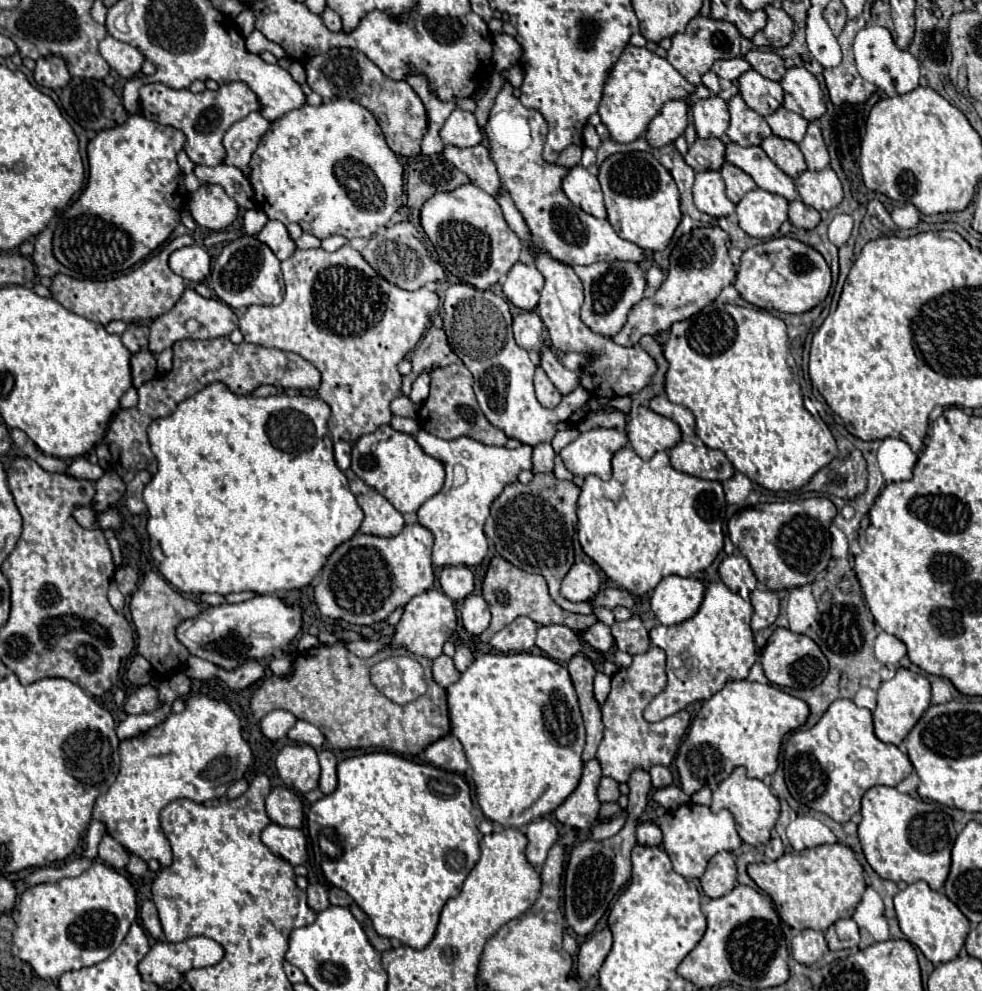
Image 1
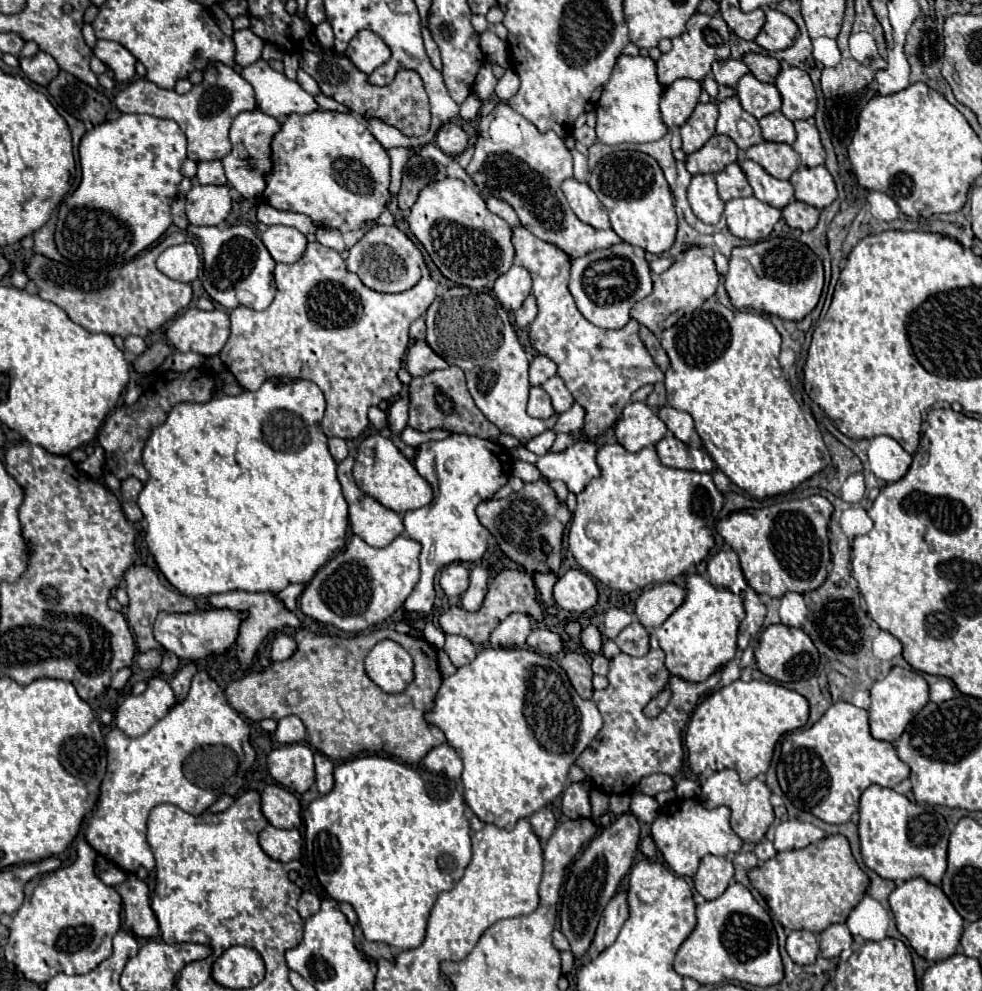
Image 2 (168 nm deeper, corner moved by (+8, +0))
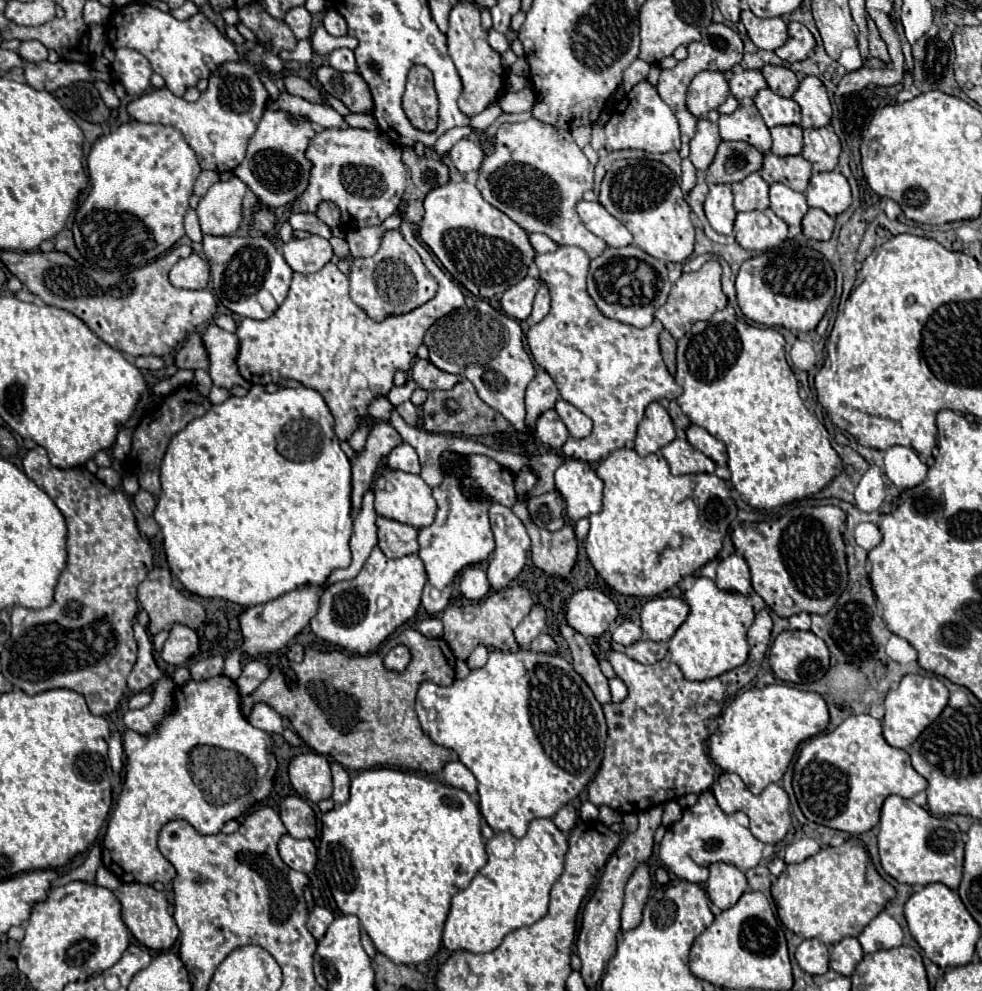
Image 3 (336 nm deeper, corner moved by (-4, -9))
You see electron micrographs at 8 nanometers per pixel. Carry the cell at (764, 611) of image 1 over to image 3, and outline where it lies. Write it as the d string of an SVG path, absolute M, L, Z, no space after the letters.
M760 612L748 630L750 656L748 660L716 678L690 682L670 660L660 660L652 666L630 660L622 652L610 654L610 664L616 676L628 686L628 698L620 704L606 704L608 740L600 772L588 786L588 796L594 806L610 806L612 810L640 812L652 804L664 804L678 796L702 794L714 782L714 764L706 754L708 740L718 728L718 718L726 700L734 698L758 672L770 644L772 618Z

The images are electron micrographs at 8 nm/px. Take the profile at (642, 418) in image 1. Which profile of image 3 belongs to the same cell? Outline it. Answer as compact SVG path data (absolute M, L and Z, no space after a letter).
M650 402L644 420L638 426L634 450L640 456L648 456L658 452L662 446L670 444L674 438L676 438L676 430L666 408L660 402Z

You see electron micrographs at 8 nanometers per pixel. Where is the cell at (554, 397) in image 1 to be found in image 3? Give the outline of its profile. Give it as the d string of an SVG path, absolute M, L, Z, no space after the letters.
M546 410L536 422L534 436L550 448L562 448L562 444L568 440L568 430L564 428L562 420L556 416L554 410Z

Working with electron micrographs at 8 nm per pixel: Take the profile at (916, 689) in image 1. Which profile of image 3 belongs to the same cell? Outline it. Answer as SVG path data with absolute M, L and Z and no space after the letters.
M906 674L900 686L896 690L890 690L884 700L886 716L882 720L882 730L884 730L886 742L896 748L908 748L922 734L922 730L930 726L940 716L940 712L946 708L948 694L950 694L948 688L936 676Z

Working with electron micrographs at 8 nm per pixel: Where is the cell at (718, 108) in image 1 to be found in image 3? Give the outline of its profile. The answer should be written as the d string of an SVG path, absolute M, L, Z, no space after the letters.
M700 118L696 124L696 134L690 140L690 160L696 166L696 170L704 172L710 166L720 142L722 138L718 134L716 124L708 118Z

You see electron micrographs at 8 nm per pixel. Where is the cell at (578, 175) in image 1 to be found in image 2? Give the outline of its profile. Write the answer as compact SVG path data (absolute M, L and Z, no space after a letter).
M566 179L562 183L562 191L576 213L576 217L596 229L608 229L608 215L604 211L604 205L598 201L594 191L590 189L588 183L580 183L576 179Z

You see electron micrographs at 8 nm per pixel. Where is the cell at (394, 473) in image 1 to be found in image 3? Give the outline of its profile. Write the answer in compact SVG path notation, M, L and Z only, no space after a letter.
M382 466L382 470L378 472L378 478L374 482L374 492L376 492L376 514L402 522L402 524L410 524L414 528L424 528L430 526L434 522L434 514L436 514L436 500L432 496L432 488L416 474L406 474L406 472L396 472L396 470L388 470L386 466Z

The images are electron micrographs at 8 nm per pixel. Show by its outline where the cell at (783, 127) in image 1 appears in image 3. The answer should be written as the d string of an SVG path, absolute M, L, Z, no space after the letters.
M776 126L772 132L770 152L776 156L796 156L802 152L802 128L800 126Z

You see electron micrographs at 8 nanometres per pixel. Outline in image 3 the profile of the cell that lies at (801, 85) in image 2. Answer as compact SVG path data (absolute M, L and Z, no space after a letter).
M806 76L792 98L802 108L802 128L820 128L830 124L830 98L826 86L816 76Z

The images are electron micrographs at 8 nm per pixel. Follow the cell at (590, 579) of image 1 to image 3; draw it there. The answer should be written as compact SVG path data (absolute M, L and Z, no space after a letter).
M580 590L566 606L566 622L586 638L602 636L616 620L616 604L600 590Z

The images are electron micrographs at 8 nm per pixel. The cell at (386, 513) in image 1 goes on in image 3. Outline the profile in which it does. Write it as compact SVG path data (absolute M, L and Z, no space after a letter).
M378 518L378 546L388 558L402 558L418 552L418 530L396 520Z

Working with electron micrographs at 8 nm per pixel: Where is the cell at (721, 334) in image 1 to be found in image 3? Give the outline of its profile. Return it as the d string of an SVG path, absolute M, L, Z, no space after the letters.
M737 305L734 308L736 312L726 308L710 320L696 322L692 330L678 340L678 370L674 378L684 392L676 402L692 424L724 442L732 484L740 498L754 508L768 510L820 492L842 472L842 460L832 448L825 426L808 412L798 396L798 382L784 354L784 336L774 328L752 324Z

